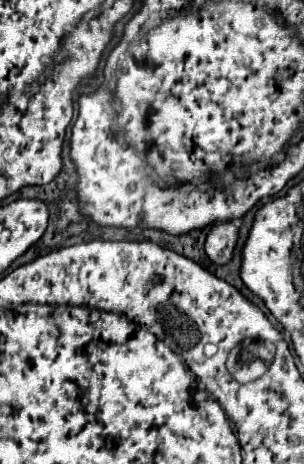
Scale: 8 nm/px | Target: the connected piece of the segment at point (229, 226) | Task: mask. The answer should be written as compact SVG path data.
M218 222L208 230L204 250L214 264L226 264L232 258L238 240L238 228L234 222Z

